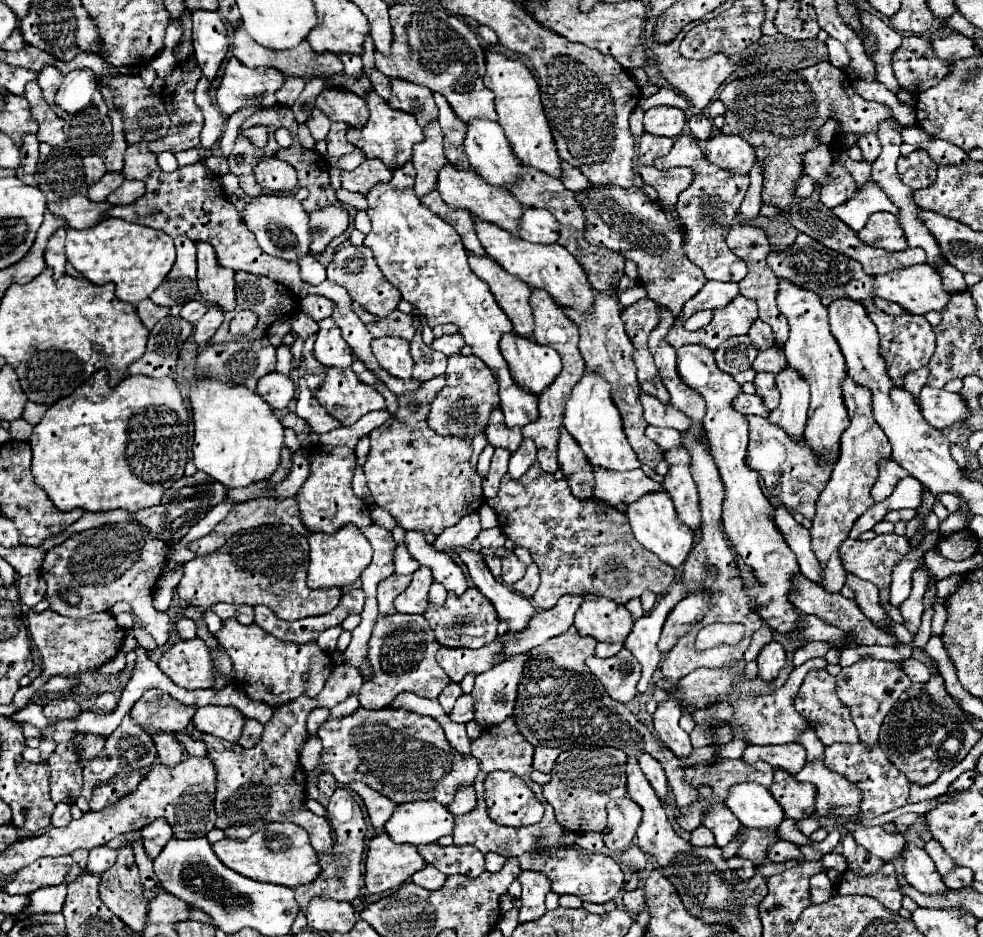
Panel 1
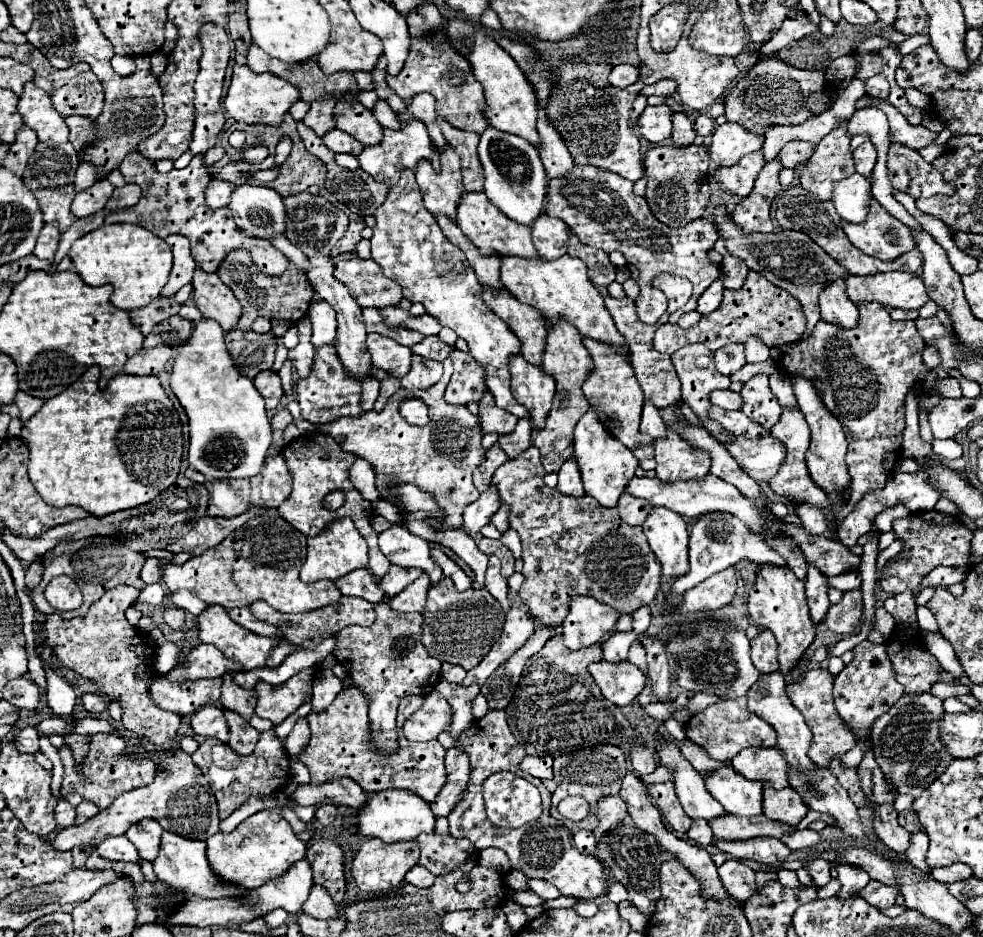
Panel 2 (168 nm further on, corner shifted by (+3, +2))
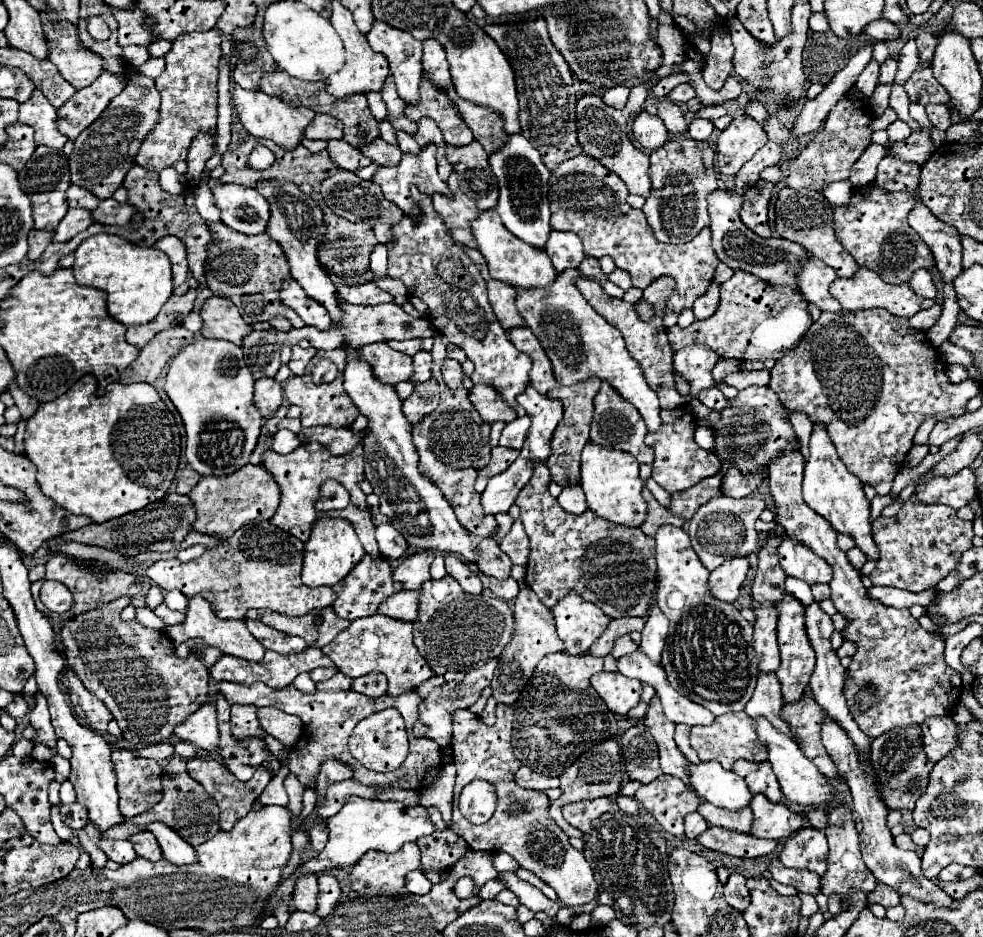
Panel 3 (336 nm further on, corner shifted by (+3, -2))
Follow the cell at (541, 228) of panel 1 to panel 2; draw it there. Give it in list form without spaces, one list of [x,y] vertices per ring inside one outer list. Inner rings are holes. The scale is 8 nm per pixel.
[[[540,214],[532,224],[532,242],[542,258],[554,260],[568,250],[568,226],[548,214]]]

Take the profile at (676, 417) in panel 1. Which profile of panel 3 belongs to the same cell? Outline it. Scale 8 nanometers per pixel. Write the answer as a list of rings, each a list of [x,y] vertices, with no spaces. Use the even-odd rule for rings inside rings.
[[[784,536],[780,548],[780,564],[786,572],[786,576],[804,580],[806,584],[828,584],[832,580],[832,568],[824,560],[820,560],[816,554],[812,554],[810,548],[804,544],[790,540]]]

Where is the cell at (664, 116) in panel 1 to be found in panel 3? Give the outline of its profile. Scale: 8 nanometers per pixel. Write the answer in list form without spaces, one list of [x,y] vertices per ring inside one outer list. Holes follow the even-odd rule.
[[[642,110],[634,118],[634,122],[632,122],[632,134],[634,134],[636,142],[642,148],[648,148],[648,150],[656,150],[656,148],[664,146],[666,140],[668,140],[668,130],[666,130],[664,122],[658,116],[648,114],[646,110]]]

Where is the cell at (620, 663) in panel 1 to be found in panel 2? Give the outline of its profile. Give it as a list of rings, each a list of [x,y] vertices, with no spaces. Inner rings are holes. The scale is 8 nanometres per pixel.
[[[600,660],[590,664],[588,672],[596,680],[604,698],[608,698],[616,706],[632,704],[646,682],[646,676],[640,672],[640,668],[628,660],[624,660],[624,664]]]

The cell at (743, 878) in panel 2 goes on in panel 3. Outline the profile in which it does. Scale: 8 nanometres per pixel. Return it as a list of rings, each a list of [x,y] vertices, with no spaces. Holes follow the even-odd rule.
[[[730,874],[728,884],[724,886],[724,896],[732,908],[736,908],[738,912],[744,912],[744,908],[748,908],[750,904],[746,878],[742,874]]]

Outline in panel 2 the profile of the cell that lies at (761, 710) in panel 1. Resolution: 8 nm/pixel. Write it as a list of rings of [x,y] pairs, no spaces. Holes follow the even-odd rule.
[[[746,696],[736,700],[720,700],[708,706],[704,712],[694,714],[686,722],[686,738],[706,748],[708,754],[716,760],[730,760],[746,746],[762,746],[762,748],[776,746],[776,732],[772,732],[772,726],[754,712],[748,712],[746,702],[748,702]]]

